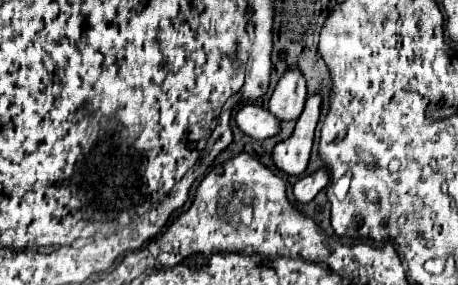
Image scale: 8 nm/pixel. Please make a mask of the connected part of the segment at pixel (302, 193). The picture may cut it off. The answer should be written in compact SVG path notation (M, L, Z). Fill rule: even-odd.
M318 170L318 172L310 174L310 176L300 178L294 184L294 198L296 198L296 202L300 202L300 204L310 202L326 184L328 184L328 174L324 170Z

